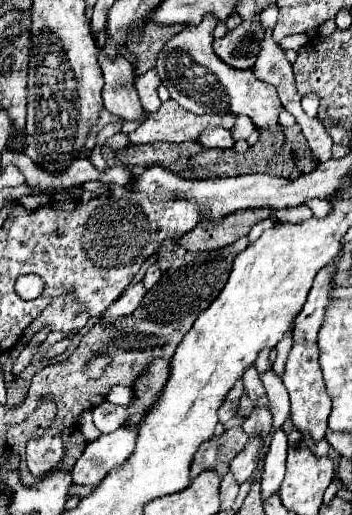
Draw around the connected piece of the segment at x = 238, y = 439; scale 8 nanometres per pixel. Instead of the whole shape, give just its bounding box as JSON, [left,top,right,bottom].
[191,426,249,478]

